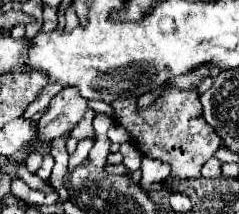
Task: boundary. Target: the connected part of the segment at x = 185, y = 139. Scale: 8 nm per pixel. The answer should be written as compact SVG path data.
M169 87L169 91L165 91L165 95L161 95L161 99L157 99L153 107L149 107L149 111L137 111L135 97L117 99L111 105L115 109L117 123L131 131L131 139L137 145L137 149L147 157L169 163L173 169L173 179L201 177L201 167L221 147L219 135L203 119L197 91Z

